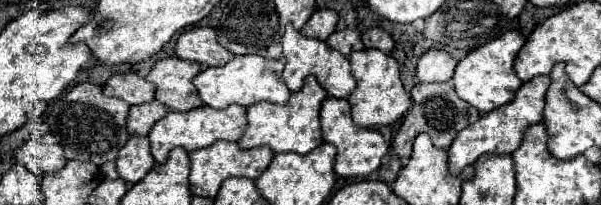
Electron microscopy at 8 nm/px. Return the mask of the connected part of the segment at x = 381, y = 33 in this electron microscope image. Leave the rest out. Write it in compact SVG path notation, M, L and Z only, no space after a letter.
M372 27L372 29L364 31L362 41L364 41L364 47L374 47L374 49L380 49L384 53L392 51L392 47L394 47L394 41L392 41L390 33L384 31L382 27Z

